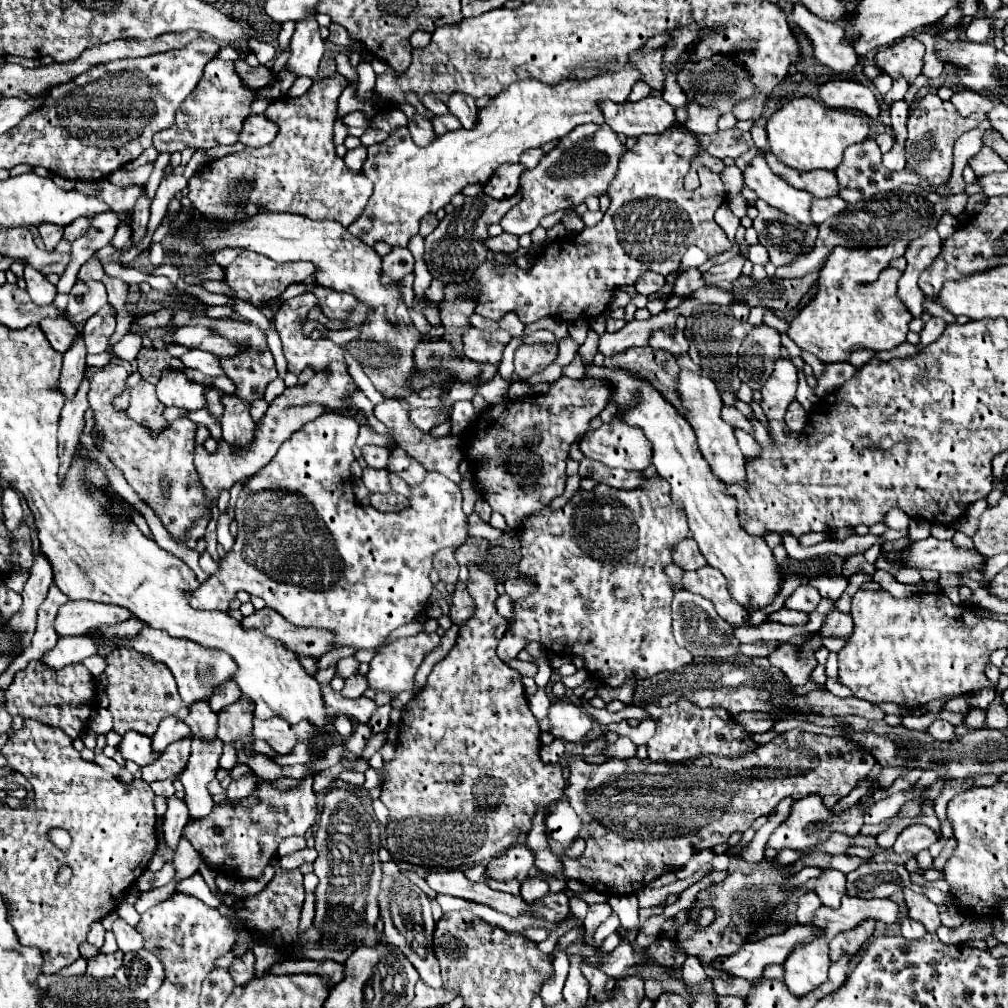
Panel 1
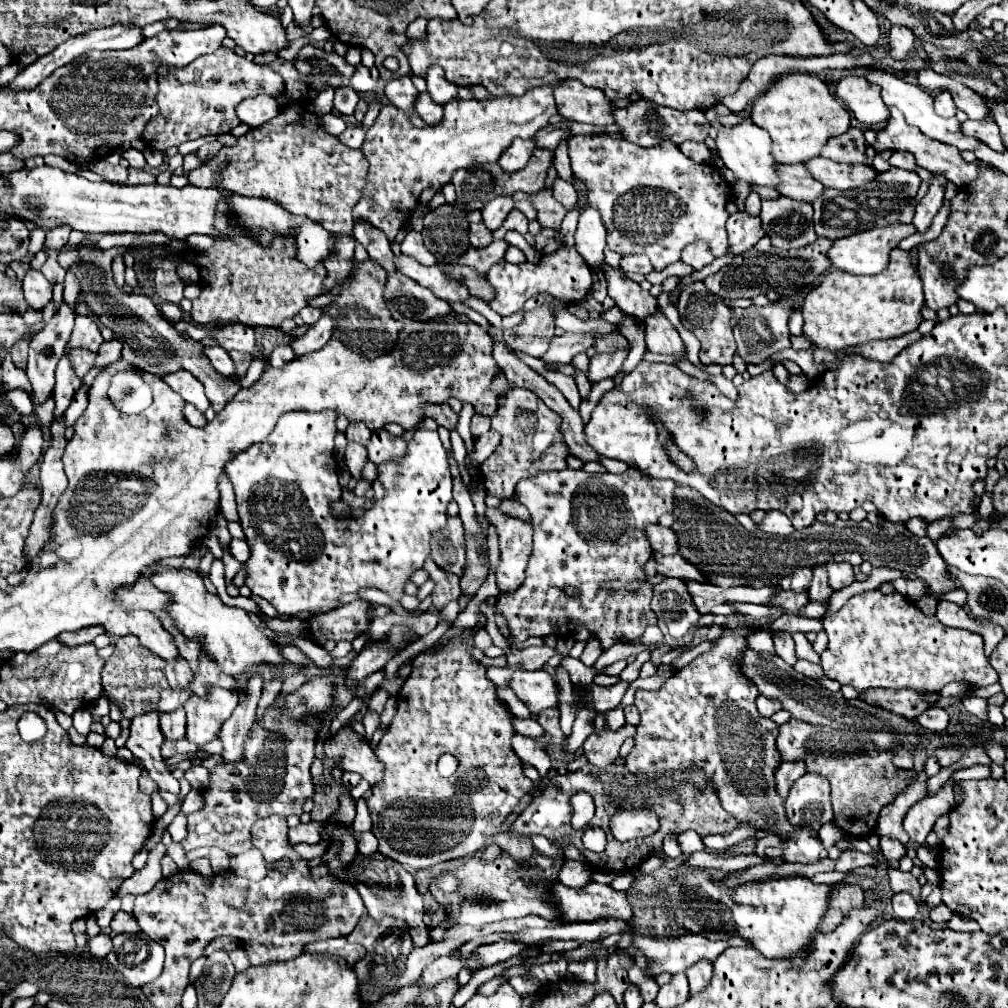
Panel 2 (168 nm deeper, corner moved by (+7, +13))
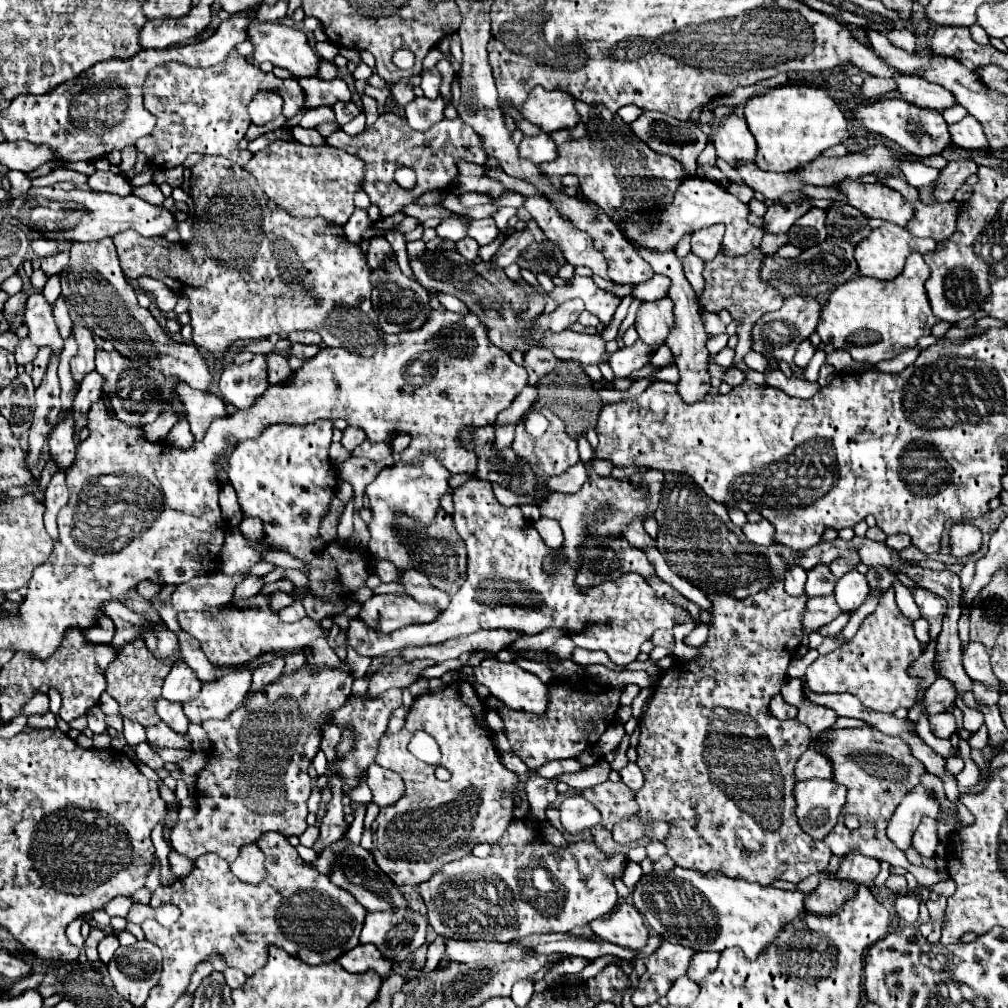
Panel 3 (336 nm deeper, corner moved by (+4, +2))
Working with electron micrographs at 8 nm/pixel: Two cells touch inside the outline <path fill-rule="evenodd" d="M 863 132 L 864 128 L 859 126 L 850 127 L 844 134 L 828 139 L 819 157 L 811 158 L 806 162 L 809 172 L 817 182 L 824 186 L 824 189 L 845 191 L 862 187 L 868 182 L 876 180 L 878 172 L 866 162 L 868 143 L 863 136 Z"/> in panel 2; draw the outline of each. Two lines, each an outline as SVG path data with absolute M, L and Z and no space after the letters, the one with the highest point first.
M850 127L847 132L827 140L819 157L829 158L840 163L867 164L866 151L868 143L864 138L864 128Z
M816 157L806 162L813 178L824 189L845 191L862 187L876 180L878 172L872 165L860 163L840 163L829 158Z

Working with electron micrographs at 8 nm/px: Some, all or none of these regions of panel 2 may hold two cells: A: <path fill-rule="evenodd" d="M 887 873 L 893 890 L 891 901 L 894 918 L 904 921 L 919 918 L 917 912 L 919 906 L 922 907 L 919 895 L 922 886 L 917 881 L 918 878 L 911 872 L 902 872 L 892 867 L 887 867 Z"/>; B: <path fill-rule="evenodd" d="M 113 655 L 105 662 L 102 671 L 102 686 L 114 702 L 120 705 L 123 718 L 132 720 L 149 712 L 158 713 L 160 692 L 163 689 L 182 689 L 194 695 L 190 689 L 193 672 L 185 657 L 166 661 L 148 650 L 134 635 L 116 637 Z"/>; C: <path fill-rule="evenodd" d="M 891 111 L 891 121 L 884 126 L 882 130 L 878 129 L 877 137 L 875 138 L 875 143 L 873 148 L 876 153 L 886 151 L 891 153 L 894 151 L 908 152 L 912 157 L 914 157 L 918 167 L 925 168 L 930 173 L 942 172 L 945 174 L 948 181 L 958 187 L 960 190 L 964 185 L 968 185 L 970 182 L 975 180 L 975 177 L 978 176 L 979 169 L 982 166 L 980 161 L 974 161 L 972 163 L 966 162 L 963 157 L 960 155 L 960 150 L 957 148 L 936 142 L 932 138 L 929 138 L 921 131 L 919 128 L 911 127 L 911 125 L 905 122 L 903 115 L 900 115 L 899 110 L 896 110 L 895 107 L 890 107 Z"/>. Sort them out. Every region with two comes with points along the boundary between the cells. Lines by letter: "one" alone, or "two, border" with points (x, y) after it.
A: two, border (893, 893), (907, 890), (919, 902)
B: two, border (166, 661), (163, 664), (162, 671), (170, 688)
C: one

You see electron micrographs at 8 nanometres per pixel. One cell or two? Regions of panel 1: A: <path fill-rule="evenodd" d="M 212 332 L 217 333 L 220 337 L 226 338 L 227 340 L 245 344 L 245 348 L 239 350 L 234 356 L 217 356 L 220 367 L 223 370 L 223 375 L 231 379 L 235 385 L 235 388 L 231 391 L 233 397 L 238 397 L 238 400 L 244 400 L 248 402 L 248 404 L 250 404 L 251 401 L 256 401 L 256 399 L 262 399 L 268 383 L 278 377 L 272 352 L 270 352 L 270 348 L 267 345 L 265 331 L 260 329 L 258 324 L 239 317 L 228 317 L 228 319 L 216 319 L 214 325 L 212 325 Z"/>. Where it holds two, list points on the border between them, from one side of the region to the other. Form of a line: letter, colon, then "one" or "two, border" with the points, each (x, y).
A: one

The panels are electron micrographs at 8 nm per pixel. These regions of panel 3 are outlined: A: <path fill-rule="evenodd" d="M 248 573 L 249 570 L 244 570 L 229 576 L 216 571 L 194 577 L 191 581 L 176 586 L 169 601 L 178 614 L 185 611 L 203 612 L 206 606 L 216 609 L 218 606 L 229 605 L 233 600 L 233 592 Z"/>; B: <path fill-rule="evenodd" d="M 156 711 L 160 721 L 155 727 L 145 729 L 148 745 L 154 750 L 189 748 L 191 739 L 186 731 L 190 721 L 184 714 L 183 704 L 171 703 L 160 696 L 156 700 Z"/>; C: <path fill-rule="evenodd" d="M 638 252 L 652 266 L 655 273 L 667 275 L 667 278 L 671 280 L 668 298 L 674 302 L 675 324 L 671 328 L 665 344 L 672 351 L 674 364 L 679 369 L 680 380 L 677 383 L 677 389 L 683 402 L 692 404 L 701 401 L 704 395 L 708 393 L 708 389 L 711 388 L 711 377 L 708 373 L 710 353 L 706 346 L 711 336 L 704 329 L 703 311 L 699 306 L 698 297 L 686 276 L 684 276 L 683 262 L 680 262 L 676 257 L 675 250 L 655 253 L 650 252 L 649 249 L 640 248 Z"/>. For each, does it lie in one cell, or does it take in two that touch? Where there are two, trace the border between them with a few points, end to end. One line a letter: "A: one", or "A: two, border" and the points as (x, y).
A: one
B: two, border (160, 720), (173, 730), (185, 733)
C: one

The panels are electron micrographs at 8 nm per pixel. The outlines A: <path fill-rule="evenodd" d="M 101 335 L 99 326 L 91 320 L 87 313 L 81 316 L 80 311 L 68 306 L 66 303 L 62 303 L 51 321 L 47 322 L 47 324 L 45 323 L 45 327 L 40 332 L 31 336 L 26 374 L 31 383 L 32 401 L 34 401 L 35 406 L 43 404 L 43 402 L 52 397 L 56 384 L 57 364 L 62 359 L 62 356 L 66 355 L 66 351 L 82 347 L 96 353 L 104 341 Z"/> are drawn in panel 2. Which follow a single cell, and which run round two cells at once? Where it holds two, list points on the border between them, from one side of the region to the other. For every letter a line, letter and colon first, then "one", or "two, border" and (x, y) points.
A: two, border (77, 311), (68, 338), (68, 348)

